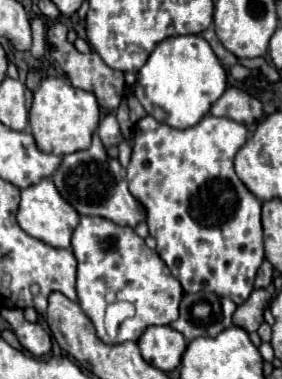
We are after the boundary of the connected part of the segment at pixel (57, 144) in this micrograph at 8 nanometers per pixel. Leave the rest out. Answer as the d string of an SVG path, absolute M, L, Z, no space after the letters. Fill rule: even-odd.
M46 78L34 92L28 120L38 150L64 156L78 150L86 150L90 146L92 132L96 130L100 120L100 108L90 92L74 88L68 80L62 78Z

